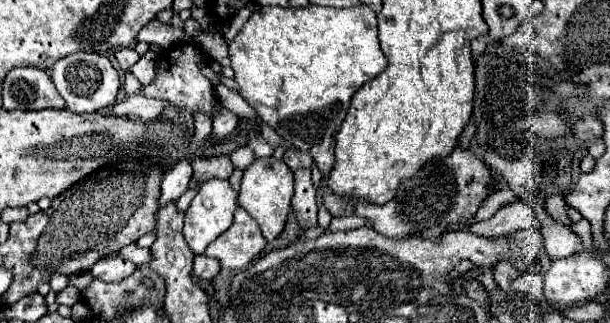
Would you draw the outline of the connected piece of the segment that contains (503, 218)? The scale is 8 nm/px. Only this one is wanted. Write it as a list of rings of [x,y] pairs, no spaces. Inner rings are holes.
[[[524,202],[506,204],[492,218],[488,218],[484,222],[474,222],[472,226],[468,226],[470,232],[486,236],[486,238],[506,236],[506,234],[512,234],[516,230],[524,230],[524,228],[532,228],[532,230],[540,228],[538,218],[530,210],[530,206]]]

